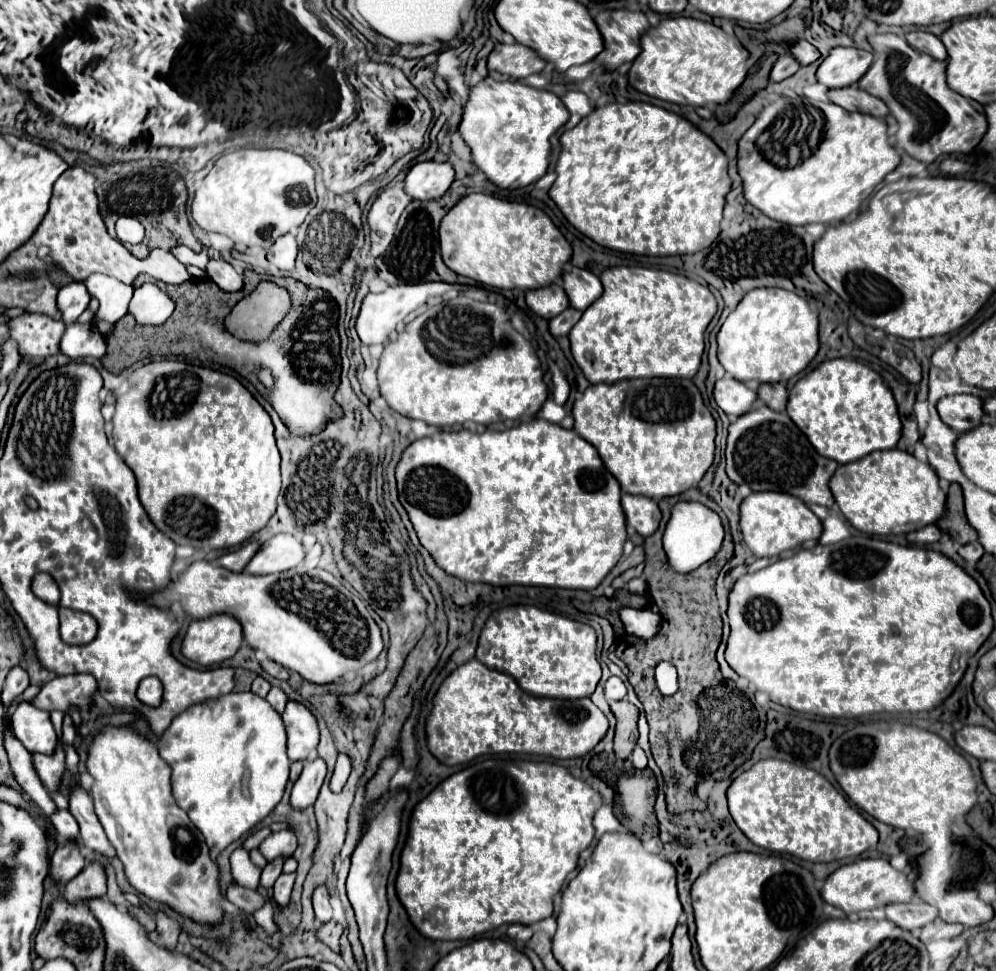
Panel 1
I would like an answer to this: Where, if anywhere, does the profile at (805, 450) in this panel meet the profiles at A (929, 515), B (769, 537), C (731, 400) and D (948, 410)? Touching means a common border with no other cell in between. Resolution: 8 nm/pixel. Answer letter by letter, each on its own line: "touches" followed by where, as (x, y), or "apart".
A: touches (830, 488)
B: touches (784, 492)
C: touches (745, 413)
D: apart

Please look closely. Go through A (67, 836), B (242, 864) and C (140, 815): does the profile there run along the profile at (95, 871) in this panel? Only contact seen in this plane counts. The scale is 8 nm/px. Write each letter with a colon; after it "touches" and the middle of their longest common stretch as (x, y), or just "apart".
A: apart
B: apart
C: apart

